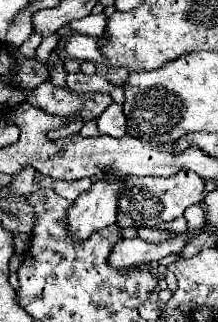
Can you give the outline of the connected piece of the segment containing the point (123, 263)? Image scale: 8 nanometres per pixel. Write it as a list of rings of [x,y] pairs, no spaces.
[[[197,228],[189,234],[179,234],[177,238],[161,242],[161,244],[143,242],[139,238],[121,240],[113,246],[113,250],[109,254],[109,262],[111,262],[111,266],[115,266],[115,270],[129,270],[129,268],[135,268],[135,266],[149,266],[153,260],[159,262],[161,258],[165,258],[173,252],[181,252],[185,242],[199,232],[201,232],[201,228]]]

